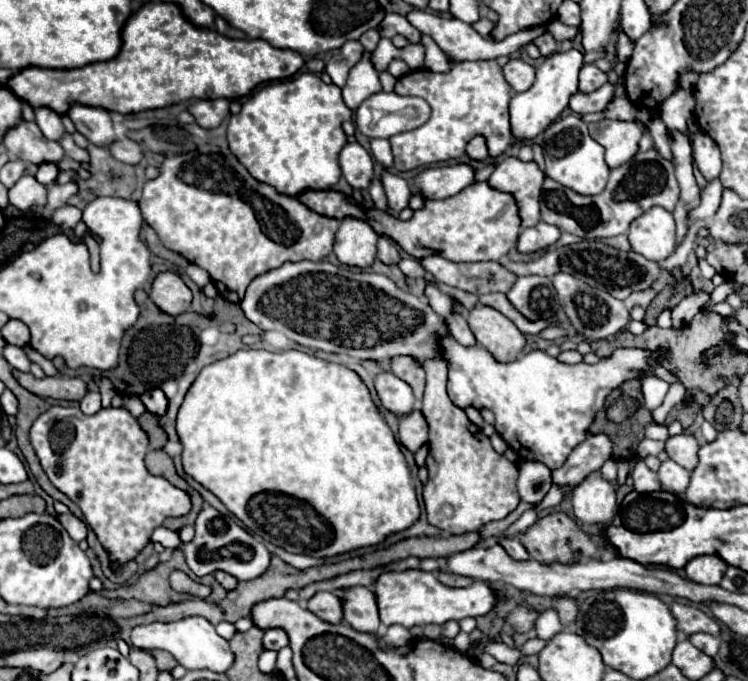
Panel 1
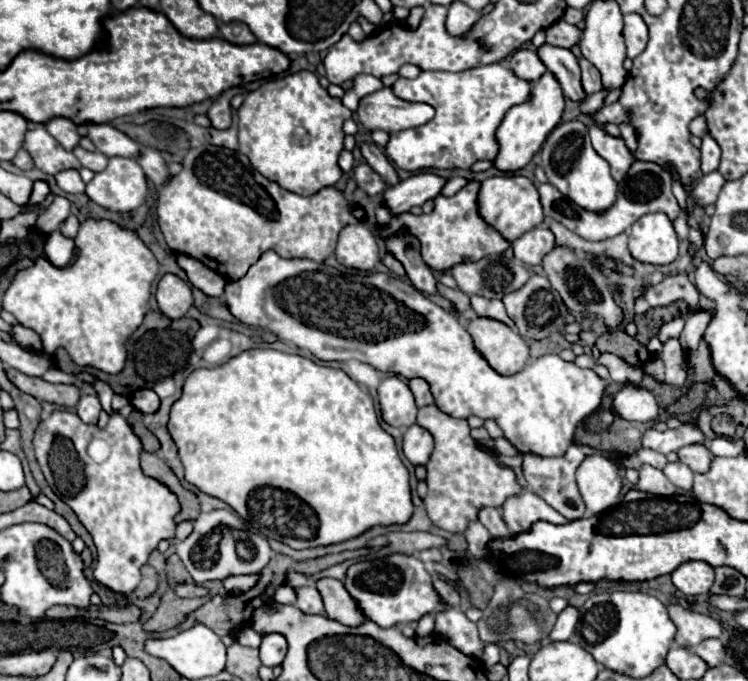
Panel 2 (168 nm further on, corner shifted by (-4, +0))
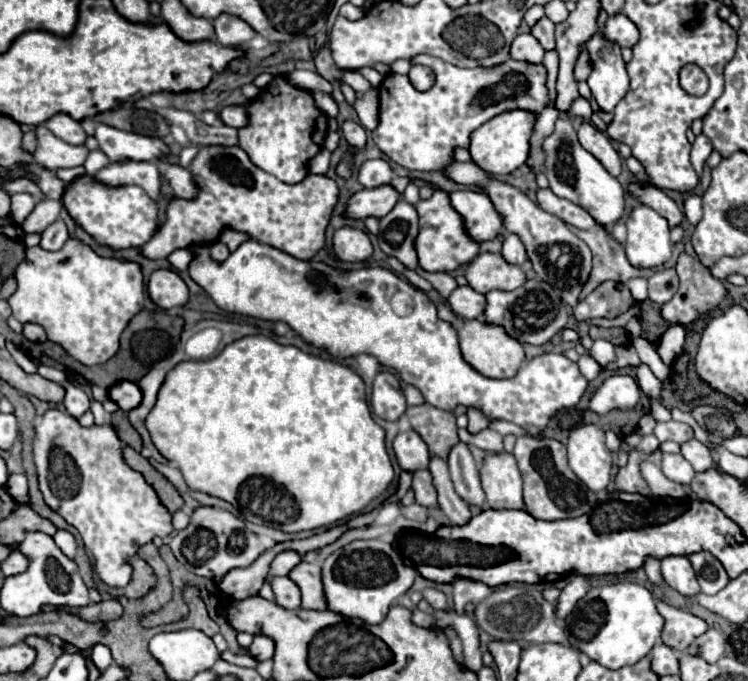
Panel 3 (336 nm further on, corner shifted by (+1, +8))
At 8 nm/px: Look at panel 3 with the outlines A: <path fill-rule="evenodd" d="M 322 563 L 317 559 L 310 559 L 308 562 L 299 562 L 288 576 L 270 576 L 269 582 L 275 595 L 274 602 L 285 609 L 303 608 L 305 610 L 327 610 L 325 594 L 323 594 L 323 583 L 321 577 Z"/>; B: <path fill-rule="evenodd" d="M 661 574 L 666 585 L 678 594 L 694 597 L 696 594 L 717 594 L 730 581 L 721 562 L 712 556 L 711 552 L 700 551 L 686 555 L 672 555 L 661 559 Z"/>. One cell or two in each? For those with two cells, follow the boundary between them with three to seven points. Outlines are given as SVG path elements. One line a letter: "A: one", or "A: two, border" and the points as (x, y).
A: two, border (287, 577), (298, 587), (300, 606)
B: two, border (685, 555), (684, 557), (694, 572), (700, 592)

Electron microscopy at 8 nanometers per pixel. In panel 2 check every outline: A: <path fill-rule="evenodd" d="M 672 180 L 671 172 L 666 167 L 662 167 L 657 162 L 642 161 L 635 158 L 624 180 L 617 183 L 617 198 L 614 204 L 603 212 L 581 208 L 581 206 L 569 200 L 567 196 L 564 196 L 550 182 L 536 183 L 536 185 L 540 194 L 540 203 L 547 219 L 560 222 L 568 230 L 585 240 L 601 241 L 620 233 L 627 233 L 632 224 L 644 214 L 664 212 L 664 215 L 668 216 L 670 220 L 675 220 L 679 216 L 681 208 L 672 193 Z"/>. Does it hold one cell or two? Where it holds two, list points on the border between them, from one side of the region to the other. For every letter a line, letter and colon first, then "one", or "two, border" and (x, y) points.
A: one

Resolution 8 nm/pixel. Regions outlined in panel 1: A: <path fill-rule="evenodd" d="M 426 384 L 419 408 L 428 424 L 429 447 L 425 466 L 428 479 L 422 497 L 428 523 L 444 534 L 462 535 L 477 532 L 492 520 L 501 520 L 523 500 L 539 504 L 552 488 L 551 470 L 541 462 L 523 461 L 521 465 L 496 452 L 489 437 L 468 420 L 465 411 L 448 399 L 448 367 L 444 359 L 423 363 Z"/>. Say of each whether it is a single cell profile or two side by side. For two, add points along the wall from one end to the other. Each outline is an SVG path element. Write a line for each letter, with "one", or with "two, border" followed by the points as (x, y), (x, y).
A: two, border (519, 465), (516, 489), (521, 499)

